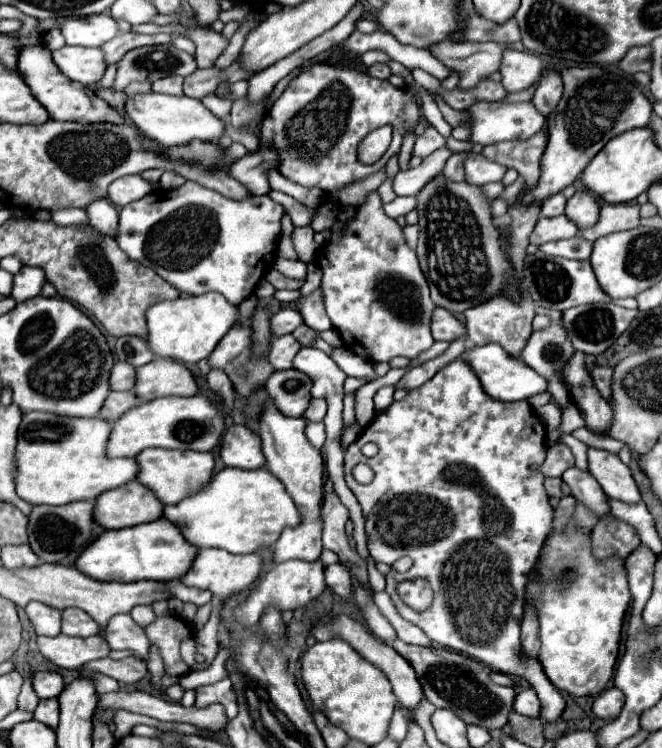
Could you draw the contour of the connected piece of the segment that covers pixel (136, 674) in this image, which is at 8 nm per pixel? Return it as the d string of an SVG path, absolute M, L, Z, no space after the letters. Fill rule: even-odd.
M129 656L129 658L123 658L123 660L101 658L101 660L85 664L83 668L79 668L79 672L85 670L85 668L93 670L93 672L99 672L99 674L105 674L105 676L111 676L117 682L123 682L123 684L135 684L147 674L145 662L135 658L135 656Z

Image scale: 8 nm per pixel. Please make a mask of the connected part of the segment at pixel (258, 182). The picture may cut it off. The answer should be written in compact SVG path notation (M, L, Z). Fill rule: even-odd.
M259 146L257 152L251 152L243 158L239 158L231 166L231 176L239 180L245 188L251 188L255 194L267 194L269 188L269 170L275 170L279 166L279 156L273 148Z

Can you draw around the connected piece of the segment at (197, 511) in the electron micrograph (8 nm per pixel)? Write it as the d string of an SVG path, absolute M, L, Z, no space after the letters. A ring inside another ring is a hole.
M223 468L213 474L203 490L175 506L165 506L163 518L181 524L183 538L195 548L215 546L235 554L251 554L261 546L273 546L285 526L299 524L299 512L291 494L267 468Z

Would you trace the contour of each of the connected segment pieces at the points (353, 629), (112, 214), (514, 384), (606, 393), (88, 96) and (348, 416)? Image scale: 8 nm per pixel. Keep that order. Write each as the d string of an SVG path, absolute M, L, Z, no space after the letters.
M337 616L331 620L331 624L327 626L317 626L311 630L311 634L317 638L317 642L325 642L325 640L331 640L331 638L341 638L345 642L349 642L365 660L369 660L371 664L375 664L391 682L393 686L393 694L397 696L399 704L411 712L415 712L423 700L423 690L421 690L421 684L417 682L417 674L415 670L411 668L411 664L407 660L403 660L403 656L399 656L393 648L385 646L381 640L377 640L369 628L365 624L361 624L359 620L351 618L351 616Z
M107 198L95 200L93 204L87 206L85 212L89 216L89 224L97 232L117 238L117 234L119 234L119 212L111 200L107 200Z
M499 344L473 346L473 348L465 350L463 360L477 374L477 378L481 380L483 390L495 400L517 402L517 400L527 400L527 398L547 390L547 382L537 372L533 372L533 368L527 368L527 364L523 364L523 360L517 360L517 358L509 356L507 352L503 352L503 348L499 348Z
M597 366L597 368L593 368L593 372L591 372L591 376L593 376L593 382L595 382L595 388L599 390L599 394L607 400L607 402L611 402L611 380L613 380L613 368L605 368L605 366Z
M45 46L21 48L17 70L23 76L25 84L31 88L33 96L47 108L47 112L55 120L71 120L79 124L95 124L95 122L127 124L127 120L115 108L111 108L103 98L99 98L91 88L83 84L75 84L73 80L67 80L67 76L63 76L63 72L59 72L59 68L55 66L51 52Z
M353 394L345 396L345 410L343 410L343 430L347 430L347 428L353 424L353 420L355 420L355 410L353 410L353 406L355 406L355 402L353 402Z

